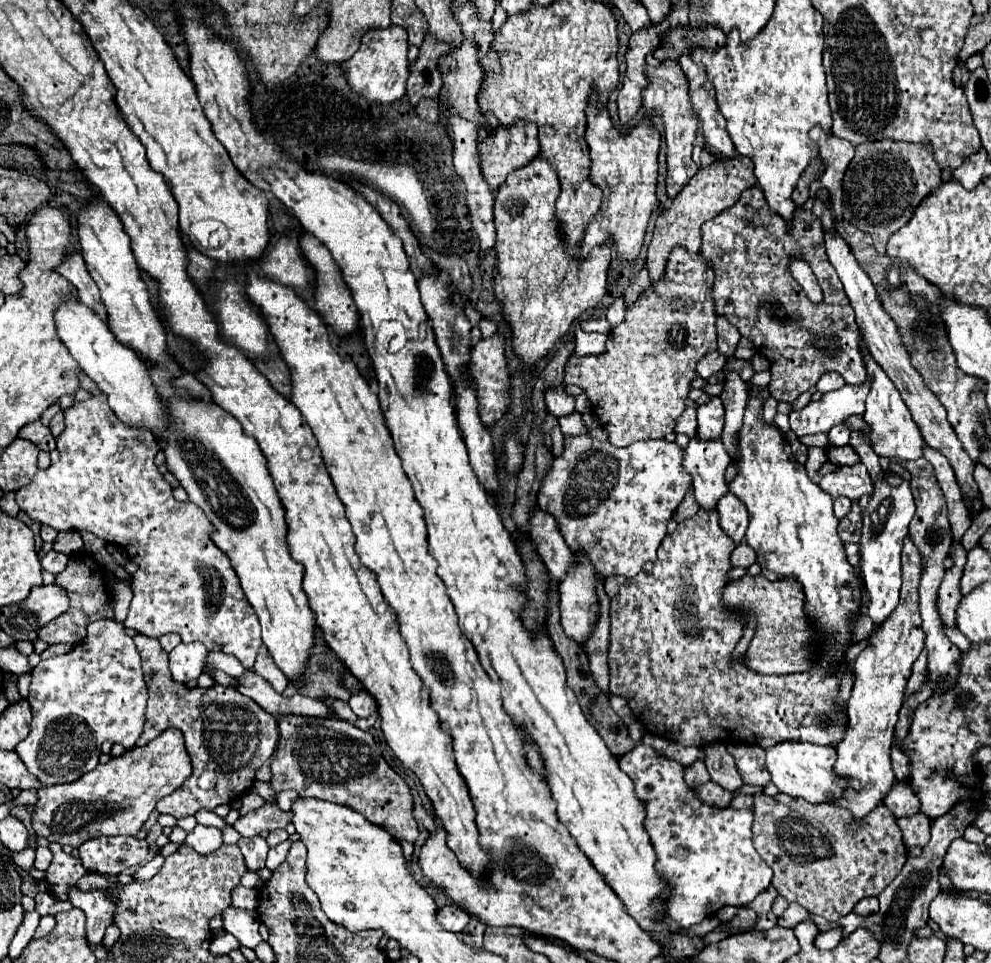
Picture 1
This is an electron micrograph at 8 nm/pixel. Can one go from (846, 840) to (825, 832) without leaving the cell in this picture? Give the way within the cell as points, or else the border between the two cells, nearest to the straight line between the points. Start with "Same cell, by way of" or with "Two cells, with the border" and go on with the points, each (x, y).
Same cell, by way of (835, 839)

